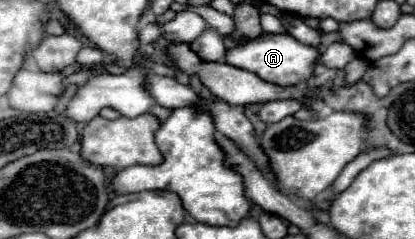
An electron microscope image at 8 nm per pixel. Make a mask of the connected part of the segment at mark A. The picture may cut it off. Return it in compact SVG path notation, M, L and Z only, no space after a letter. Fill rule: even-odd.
M263 33L259 39L245 41L237 45L235 49L227 51L225 61L239 67L247 69L255 75L259 75L263 81L281 85L281 87L291 87L297 83L305 83L313 75L313 67L319 59L319 49L317 47L307 47L303 43L297 43L289 33L279 33L279 35L269 35Z

